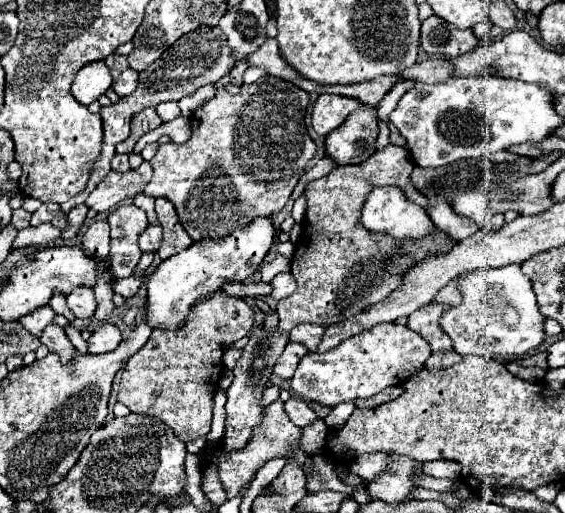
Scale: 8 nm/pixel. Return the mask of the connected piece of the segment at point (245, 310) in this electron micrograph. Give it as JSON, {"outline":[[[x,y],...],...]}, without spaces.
{"outline":[[[217,291],[215,297],[199,303],[189,313],[187,325],[177,331],[155,329],[149,341],[127,361],[117,399],[133,413],[143,413],[163,421],[181,441],[193,441],[211,431],[213,395],[225,369],[225,351],[255,325],[253,307]]]}

